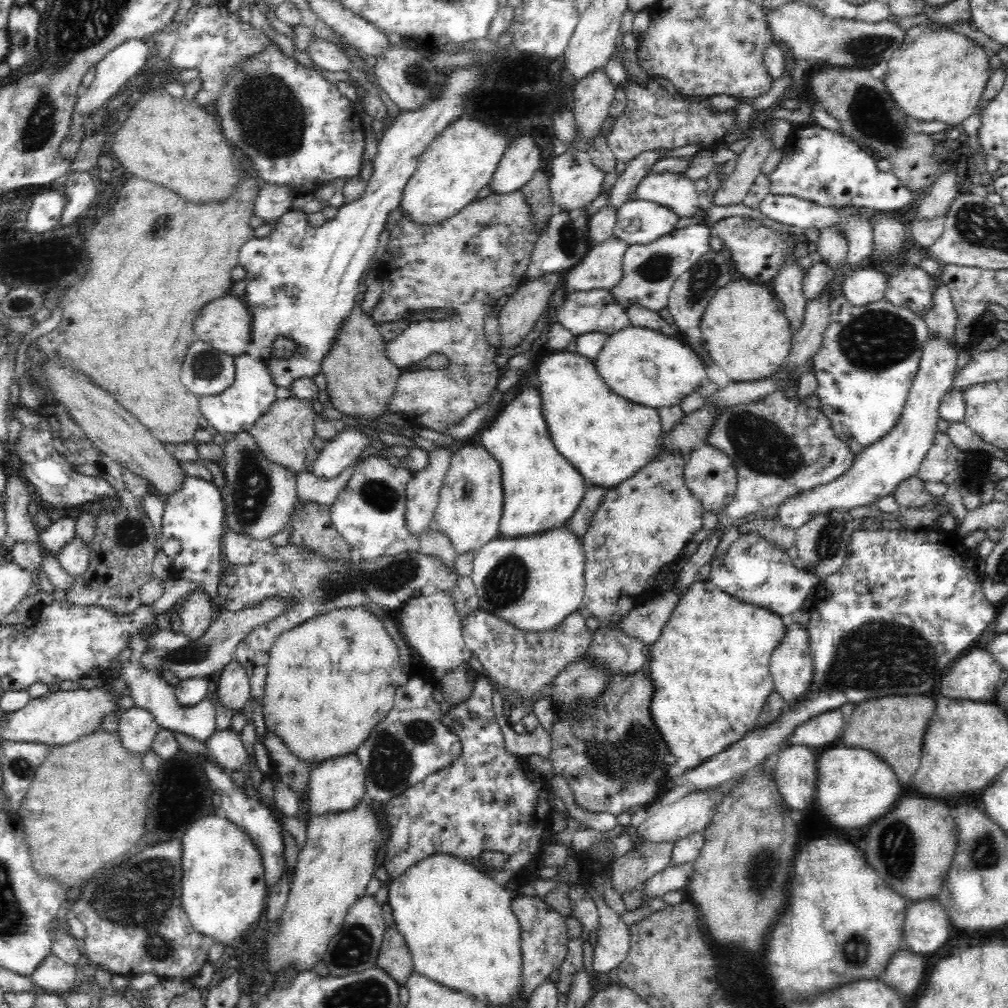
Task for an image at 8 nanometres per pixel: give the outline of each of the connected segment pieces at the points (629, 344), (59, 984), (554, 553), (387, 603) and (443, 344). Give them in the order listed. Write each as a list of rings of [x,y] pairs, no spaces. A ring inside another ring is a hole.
[[[630,324],[609,335],[593,361],[595,370],[612,392],[630,402],[657,409],[680,405],[686,395],[707,381],[706,365],[692,350],[684,338],[664,336]]]
[[[51,954],[31,975],[41,991],[67,995],[76,984],[76,968]]]
[[[568,524],[544,535],[526,536],[525,539],[503,539],[497,535],[490,543],[479,549],[473,561],[470,579],[479,597],[479,609],[497,616],[520,631],[552,631],[560,626],[562,620],[576,612],[585,592],[585,562],[583,559],[582,539],[574,535]]]
[[[228,531],[225,534],[223,545],[225,552],[225,564],[233,566],[238,576],[238,584],[231,588],[225,597],[223,608],[230,612],[241,611],[242,608],[256,607],[266,599],[273,599],[280,596],[283,600],[284,610],[272,620],[265,621],[254,627],[244,640],[239,642],[234,658],[246,669],[250,683],[250,697],[255,698],[263,706],[263,694],[267,677],[267,665],[269,653],[274,641],[287,630],[296,628],[307,620],[316,619],[317,616],[325,615],[330,610],[336,611],[340,608],[361,607],[366,604],[371,606],[382,606],[382,610],[399,610],[408,600],[421,595],[421,587],[426,584],[433,584],[440,591],[448,595],[458,593],[458,575],[456,570],[447,570],[447,565],[440,563],[440,560],[428,555],[422,555],[419,551],[402,552],[398,556],[381,556],[374,560],[360,560],[358,564],[346,562],[346,560],[333,560],[333,558],[322,558],[317,550],[310,550],[309,546],[286,544],[275,548],[269,540],[254,541],[250,536],[236,535]]]
[[[521,191],[506,196],[493,193],[470,202],[444,223],[418,227],[410,219],[400,218],[391,230],[386,250],[375,271],[382,282],[383,292],[369,314],[377,326],[395,321],[408,323],[408,334],[401,333],[393,341],[385,343],[386,356],[399,368],[398,382],[389,406],[392,412],[400,412],[416,420],[419,427],[426,426],[436,432],[445,433],[450,426],[462,422],[462,418],[466,418],[472,410],[476,410],[484,402],[488,403],[490,396],[498,390],[501,370],[494,363],[497,346],[490,346],[486,340],[484,317],[495,310],[500,298],[516,292],[525,280],[539,233],[534,232],[529,206],[523,196]],[[434,308],[448,308],[454,315],[439,320],[416,318],[418,312]],[[430,354],[446,356],[449,360],[448,366],[437,370],[418,368],[418,364]]]

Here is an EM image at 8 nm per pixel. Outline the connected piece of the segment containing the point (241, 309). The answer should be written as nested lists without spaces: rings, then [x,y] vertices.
[[[232,294],[211,300],[204,308],[200,309],[193,323],[196,338],[233,357],[244,355],[250,351],[251,330],[252,315],[249,313],[249,309],[241,298]]]

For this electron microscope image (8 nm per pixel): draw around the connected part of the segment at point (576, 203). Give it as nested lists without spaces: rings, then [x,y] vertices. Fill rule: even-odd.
[[[580,150],[566,151],[555,155],[550,162],[548,172],[550,178],[551,199],[557,211],[585,209],[589,203],[600,196],[606,172],[598,169],[591,161],[587,152]]]

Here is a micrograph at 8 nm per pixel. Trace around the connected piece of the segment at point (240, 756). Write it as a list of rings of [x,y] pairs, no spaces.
[[[232,728],[216,730],[208,742],[205,743],[205,746],[213,759],[222,768],[228,768],[226,771],[229,773],[241,770],[249,756],[241,735]]]

